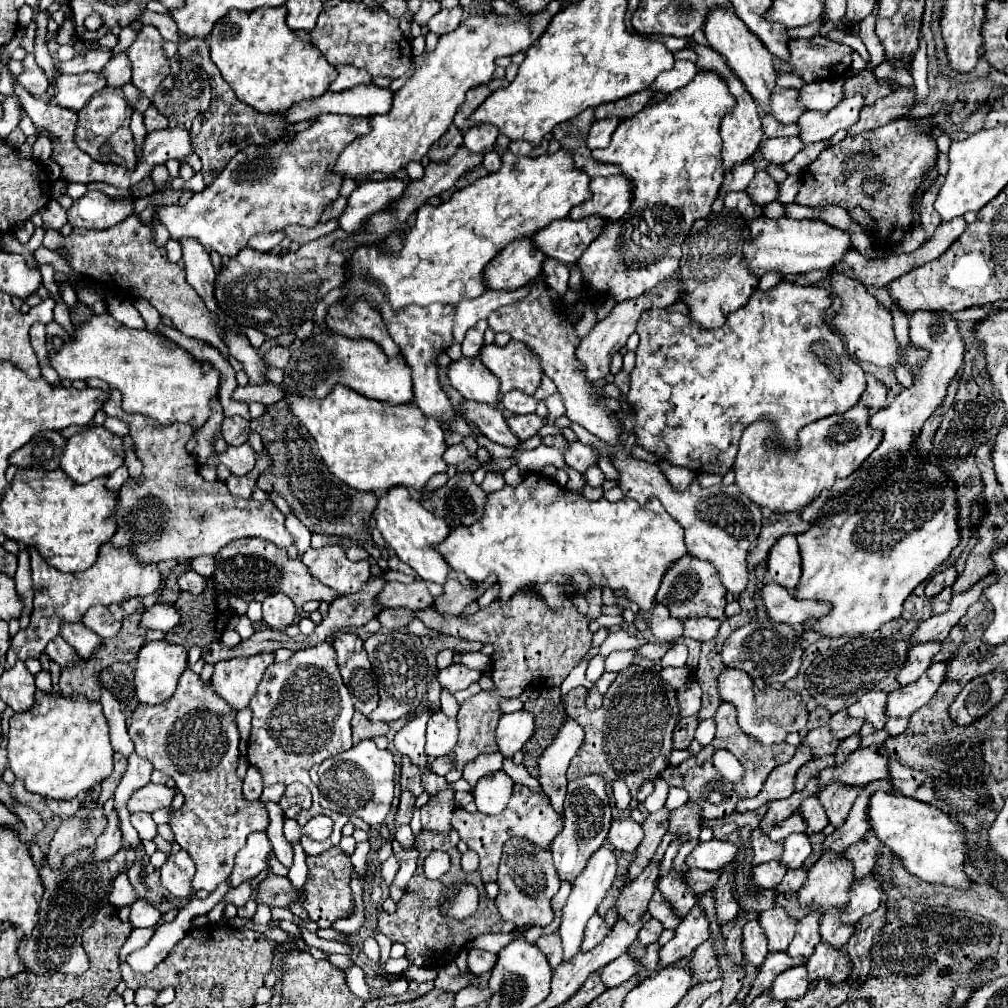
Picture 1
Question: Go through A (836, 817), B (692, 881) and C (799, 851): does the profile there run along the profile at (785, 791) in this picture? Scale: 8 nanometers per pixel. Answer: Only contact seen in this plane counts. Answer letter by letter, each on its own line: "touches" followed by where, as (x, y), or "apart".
A: apart
B: apart
C: apart

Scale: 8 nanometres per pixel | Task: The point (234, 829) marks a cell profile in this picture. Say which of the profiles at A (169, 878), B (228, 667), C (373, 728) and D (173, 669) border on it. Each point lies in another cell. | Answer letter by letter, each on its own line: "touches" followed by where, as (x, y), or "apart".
A: touches (194, 867)
B: touches (222, 698)
C: apart
D: touches (169, 697)

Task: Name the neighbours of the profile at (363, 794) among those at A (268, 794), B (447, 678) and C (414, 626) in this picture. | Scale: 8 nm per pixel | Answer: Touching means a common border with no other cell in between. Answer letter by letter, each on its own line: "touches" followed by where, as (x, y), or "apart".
A: apart
B: apart
C: apart

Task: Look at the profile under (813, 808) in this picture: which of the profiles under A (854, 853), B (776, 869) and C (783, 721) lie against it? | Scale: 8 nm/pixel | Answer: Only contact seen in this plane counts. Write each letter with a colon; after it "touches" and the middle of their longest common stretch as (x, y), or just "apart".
A: apart
B: apart
C: apart

